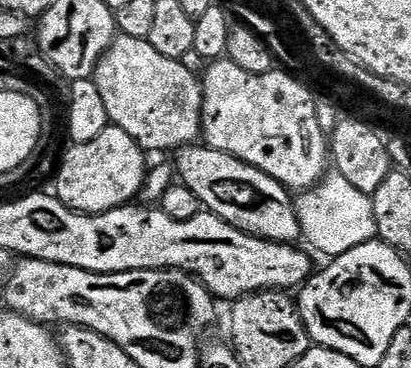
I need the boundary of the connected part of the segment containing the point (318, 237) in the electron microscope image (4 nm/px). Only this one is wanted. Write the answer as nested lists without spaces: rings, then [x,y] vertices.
[[[336,171],[323,177],[313,189],[303,192],[296,204],[302,224],[302,237],[310,240],[320,252],[327,253],[327,258],[339,257],[341,253],[352,251],[352,247],[360,247],[377,238],[378,228],[371,194],[356,191],[356,187],[352,187],[352,183],[348,183],[348,179]]]

